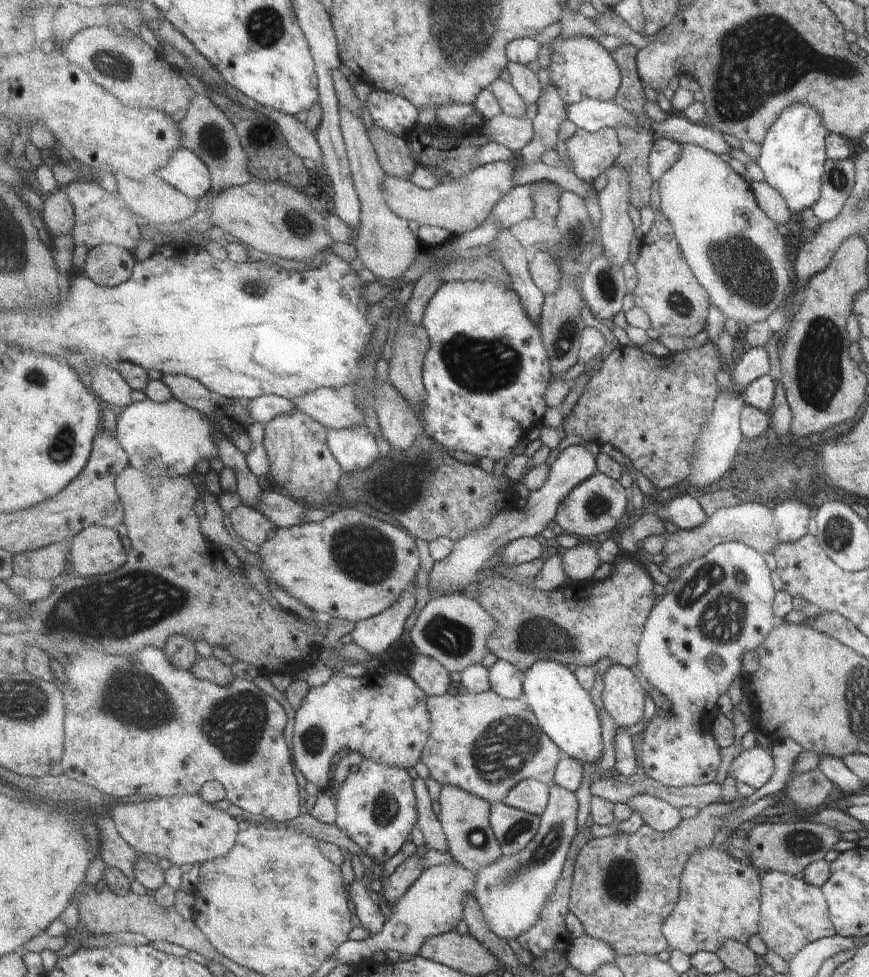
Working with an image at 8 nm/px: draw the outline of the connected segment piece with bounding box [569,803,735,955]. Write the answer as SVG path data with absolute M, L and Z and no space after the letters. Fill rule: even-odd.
M731 803L714 804L698 810L696 817L683 819L677 829L668 833L643 825L637 833L625 835L616 833L608 837L591 839L577 854L575 864L575 896L571 890L571 912L577 914L585 926L585 932L593 938L606 942L619 955L656 955L663 950L673 949L662 928L674 913L681 896L682 874L696 849L709 847L722 821L733 813ZM579 888L585 890L585 902L589 902L589 912L579 912Z

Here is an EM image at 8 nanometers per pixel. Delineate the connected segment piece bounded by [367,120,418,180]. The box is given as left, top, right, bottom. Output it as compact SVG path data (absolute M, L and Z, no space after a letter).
M373 120L367 124L368 135L378 152L378 157L382 167L389 179L402 178L409 179L411 173L418 165L411 154L408 142L398 134L382 129Z

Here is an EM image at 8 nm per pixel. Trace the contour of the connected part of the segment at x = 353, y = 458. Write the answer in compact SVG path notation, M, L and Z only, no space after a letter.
M368 424L350 429L328 429L328 442L345 473L367 470L379 460L379 446Z

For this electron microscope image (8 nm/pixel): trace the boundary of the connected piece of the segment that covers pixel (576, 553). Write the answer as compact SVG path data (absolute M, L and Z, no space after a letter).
M577 544L563 555L567 574L573 583L594 580L596 570L601 566L599 550L593 544Z

